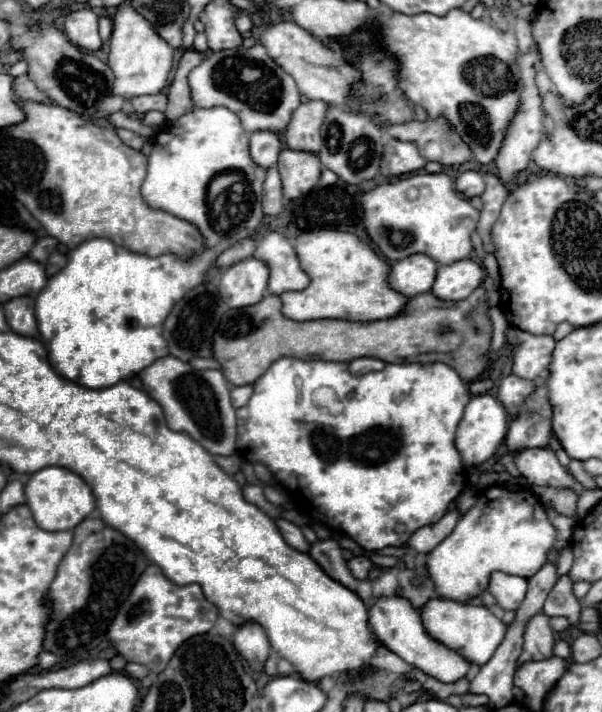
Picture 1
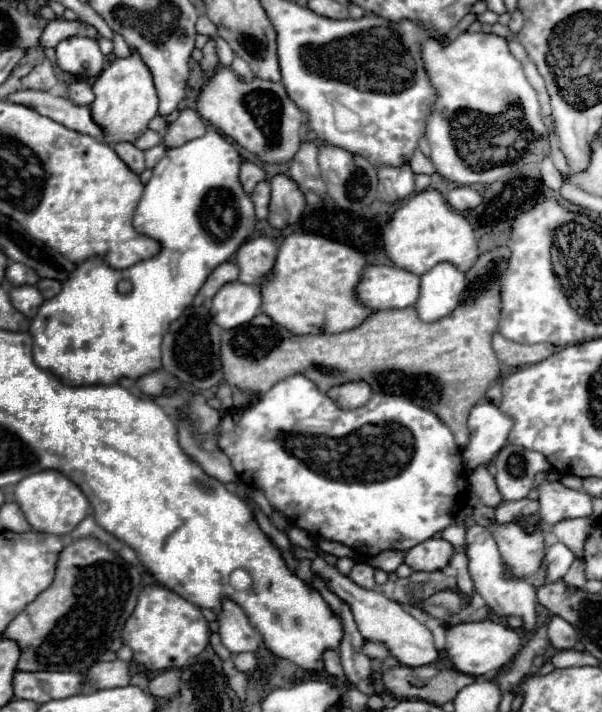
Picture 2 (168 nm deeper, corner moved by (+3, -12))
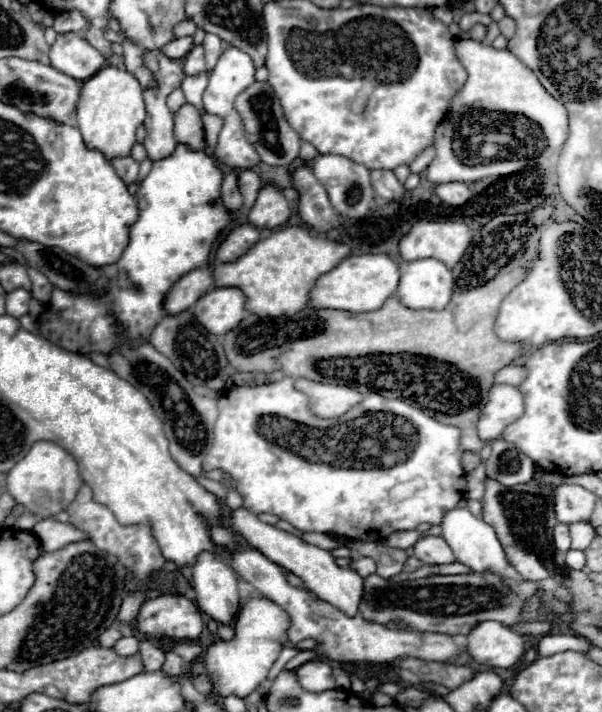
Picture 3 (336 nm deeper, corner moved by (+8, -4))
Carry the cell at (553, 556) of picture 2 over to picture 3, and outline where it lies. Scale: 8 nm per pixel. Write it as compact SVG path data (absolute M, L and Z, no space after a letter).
M558 524L554 528L554 544L560 552L570 550L570 534L568 534L568 526L566 524Z

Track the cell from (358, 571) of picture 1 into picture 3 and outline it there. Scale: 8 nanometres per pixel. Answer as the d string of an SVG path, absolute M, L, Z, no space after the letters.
M358 558L358 560L354 560L354 562L350 564L350 568L356 570L362 578L368 578L370 574L376 572L376 562L374 562L372 558Z

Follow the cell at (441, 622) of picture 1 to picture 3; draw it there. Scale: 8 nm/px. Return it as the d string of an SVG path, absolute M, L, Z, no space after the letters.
M480 622L466 634L466 650L486 668L512 668L524 654L526 642L500 622Z

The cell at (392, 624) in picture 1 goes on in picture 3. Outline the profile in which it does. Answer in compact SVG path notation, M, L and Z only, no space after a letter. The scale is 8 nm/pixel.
M240 508L240 510L232 512L230 528L236 534L240 534L252 548L262 552L266 558L274 560L278 566L282 566L282 568L294 572L296 576L300 576L304 586L308 590L316 592L320 600L336 606L340 612L346 612L346 616L356 616L360 612L358 604L360 604L362 592L364 592L364 578L358 576L352 568L340 568L334 562L334 558L332 558L332 554L328 550L316 548L316 546L304 542L302 538L298 538L298 536L294 536L290 532L284 532L284 530L278 530L276 526L260 522L258 516L248 512L246 508Z

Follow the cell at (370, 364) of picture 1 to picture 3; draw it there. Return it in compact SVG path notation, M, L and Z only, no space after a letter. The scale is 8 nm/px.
M298 378L294 386L308 394L312 412L322 418L342 416L364 398L356 388L342 384L322 384L322 382L310 382L306 378Z

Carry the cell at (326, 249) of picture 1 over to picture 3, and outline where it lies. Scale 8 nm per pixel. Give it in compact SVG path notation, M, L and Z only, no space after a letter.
M286 226L254 244L254 248L236 262L214 264L214 280L216 286L240 288L248 298L248 312L258 312L258 316L294 316L308 306L316 280L334 270L348 254L350 246L342 242L312 234L302 226Z

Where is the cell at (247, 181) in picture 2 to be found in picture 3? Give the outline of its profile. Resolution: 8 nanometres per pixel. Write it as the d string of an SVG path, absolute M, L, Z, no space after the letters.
M232 170L226 174L224 182L222 182L222 200L226 204L226 208L230 208L232 212L238 210L242 206L242 194L238 188L238 170Z

